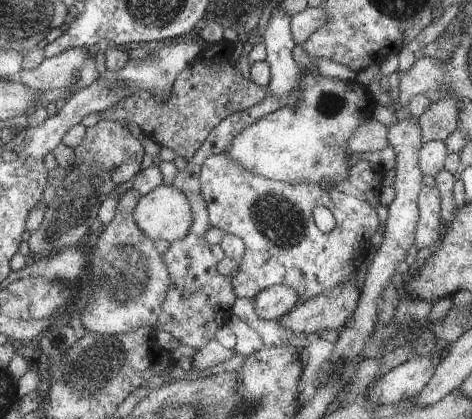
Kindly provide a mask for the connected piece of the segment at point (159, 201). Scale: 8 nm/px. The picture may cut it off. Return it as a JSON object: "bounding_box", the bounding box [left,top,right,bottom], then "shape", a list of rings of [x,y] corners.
{"bounding_box":[134,185,194,241],"shape":[[[160,185],[142,195],[134,215],[139,227],[153,241],[182,240],[194,224],[190,199],[174,185]]]}

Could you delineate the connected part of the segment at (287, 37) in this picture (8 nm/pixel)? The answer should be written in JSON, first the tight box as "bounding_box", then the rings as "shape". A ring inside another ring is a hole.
{"bounding_box":[262,7,307,97],"shape":[[[276,7],[262,36],[267,52],[265,60],[271,73],[271,79],[266,86],[267,92],[279,97],[292,93],[307,72],[292,57],[292,50],[297,44],[293,39],[290,19],[291,17]]]}

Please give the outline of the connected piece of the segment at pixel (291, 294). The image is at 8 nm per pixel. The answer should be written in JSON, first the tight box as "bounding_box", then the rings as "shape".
{"bounding_box":[253,285,299,320],"shape":[[[272,285],[253,298],[256,314],[264,320],[278,320],[298,302],[299,294],[288,285]]]}

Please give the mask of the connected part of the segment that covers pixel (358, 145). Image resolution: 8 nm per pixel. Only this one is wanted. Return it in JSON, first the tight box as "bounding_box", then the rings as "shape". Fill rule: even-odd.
{"bounding_box":[348,118,389,152],"shape":[[[369,118],[360,125],[350,137],[348,146],[350,152],[378,152],[389,145],[388,127],[385,124]]]}

